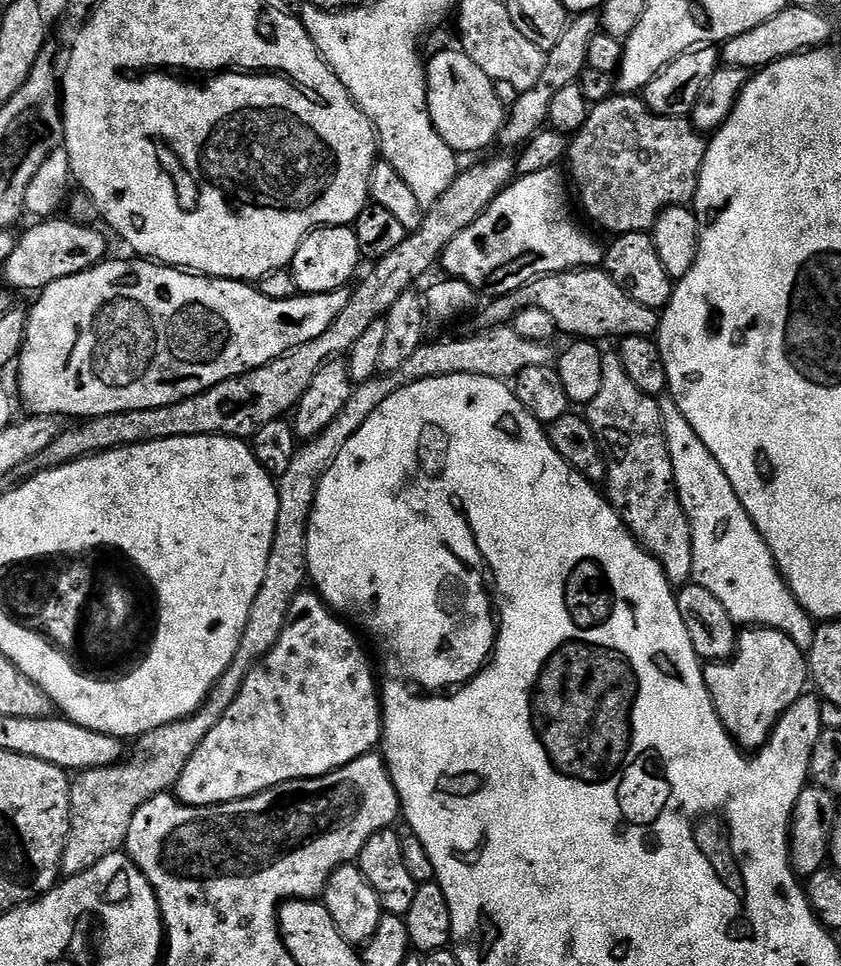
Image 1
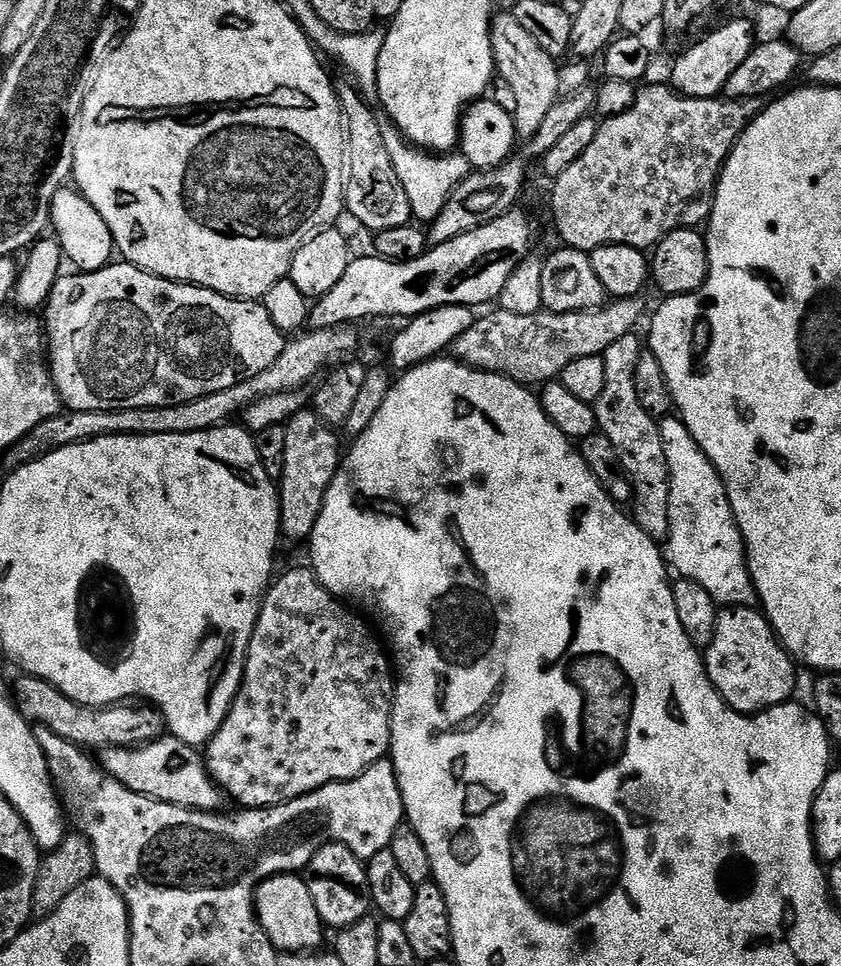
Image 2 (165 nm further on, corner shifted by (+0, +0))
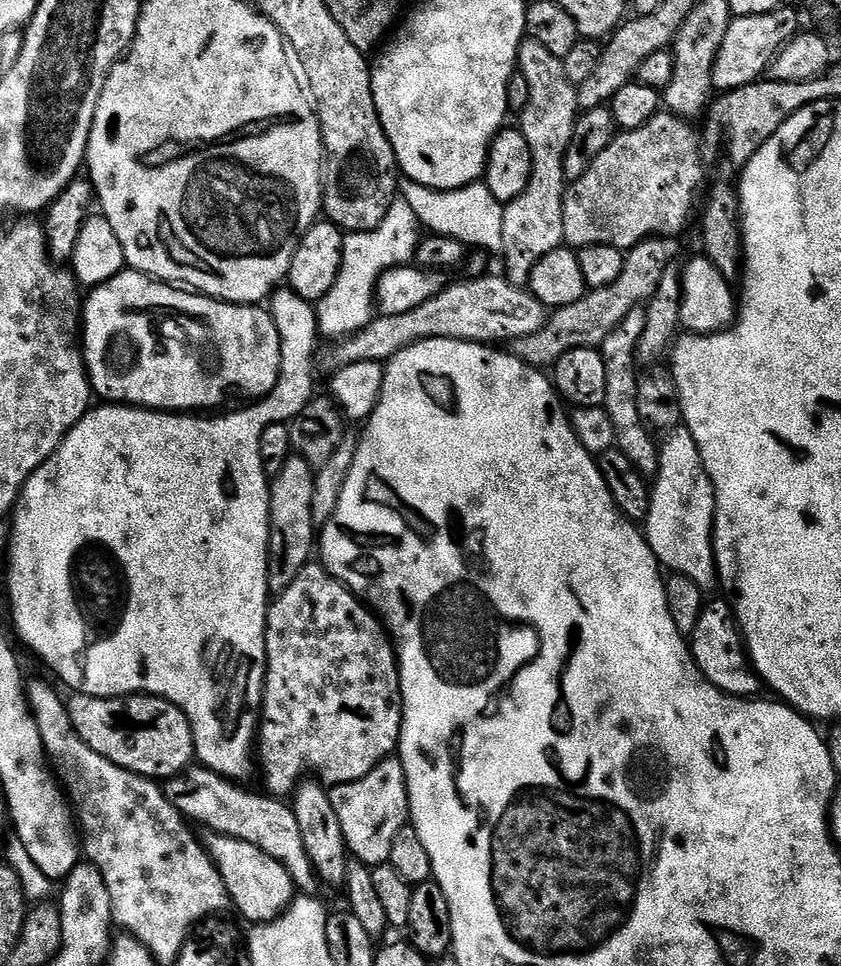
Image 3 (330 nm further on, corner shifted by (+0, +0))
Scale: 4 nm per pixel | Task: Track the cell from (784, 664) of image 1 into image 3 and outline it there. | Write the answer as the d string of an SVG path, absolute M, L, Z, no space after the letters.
M709 599L705 603L702 614L698 618L698 626L694 626L694 634L690 637L692 657L702 670L702 674L718 690L728 696L741 698L756 698L761 695L762 681L756 669L748 659L748 650L744 647L744 638L740 635L740 628L736 624L736 616L732 613L732 605L727 599Z

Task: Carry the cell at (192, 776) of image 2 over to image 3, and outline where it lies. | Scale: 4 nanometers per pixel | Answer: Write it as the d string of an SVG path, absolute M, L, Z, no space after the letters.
M193 766L170 777L163 790L164 797L185 820L197 820L202 827L209 828L209 833L238 838L242 842L250 842L250 846L258 846L258 850L286 866L293 884L301 893L319 893L322 881L310 862L310 854L306 854L306 842L302 842L302 830L298 830L298 818L294 818L291 803L271 794L259 796L256 792L247 792L239 783L203 766Z

